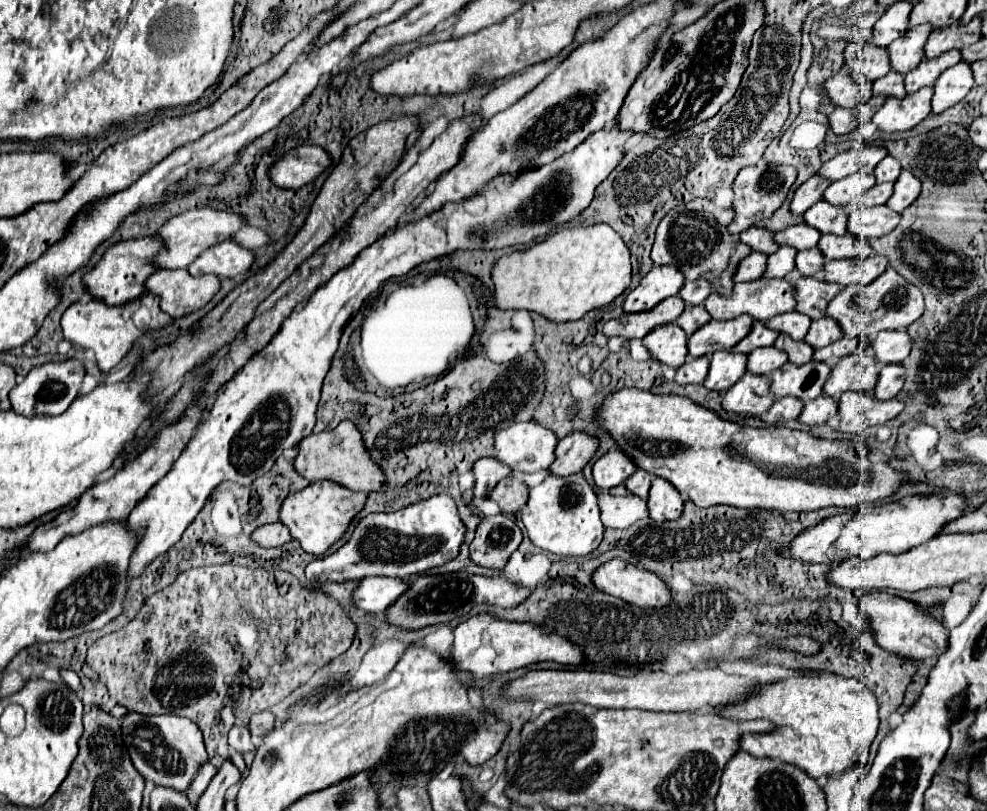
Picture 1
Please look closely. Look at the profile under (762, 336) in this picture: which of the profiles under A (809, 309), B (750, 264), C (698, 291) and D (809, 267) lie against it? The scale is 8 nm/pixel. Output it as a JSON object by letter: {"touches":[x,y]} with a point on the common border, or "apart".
{"A":"apart","B":"apart","C":"apart","D":"apart"}

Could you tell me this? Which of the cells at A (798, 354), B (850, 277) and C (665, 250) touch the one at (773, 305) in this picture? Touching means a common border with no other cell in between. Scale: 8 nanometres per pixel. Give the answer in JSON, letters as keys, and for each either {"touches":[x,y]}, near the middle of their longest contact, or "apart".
{"A":"apart","B":"apart","C":{"touches":[723,294]}}

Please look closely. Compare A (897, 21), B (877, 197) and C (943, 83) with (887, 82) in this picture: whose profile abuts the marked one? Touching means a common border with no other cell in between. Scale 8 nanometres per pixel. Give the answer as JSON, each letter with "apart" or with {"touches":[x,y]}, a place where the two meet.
{"A":"apart","B":"apart","C":"apart"}

